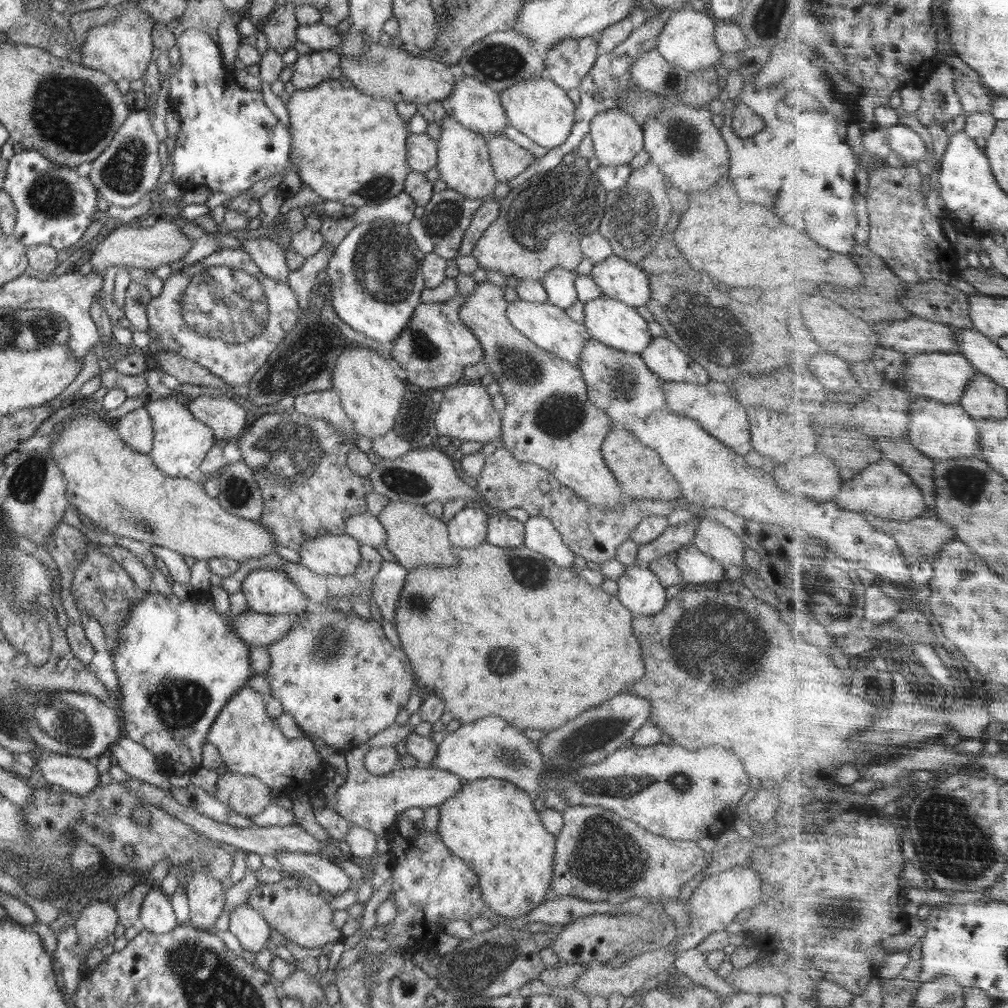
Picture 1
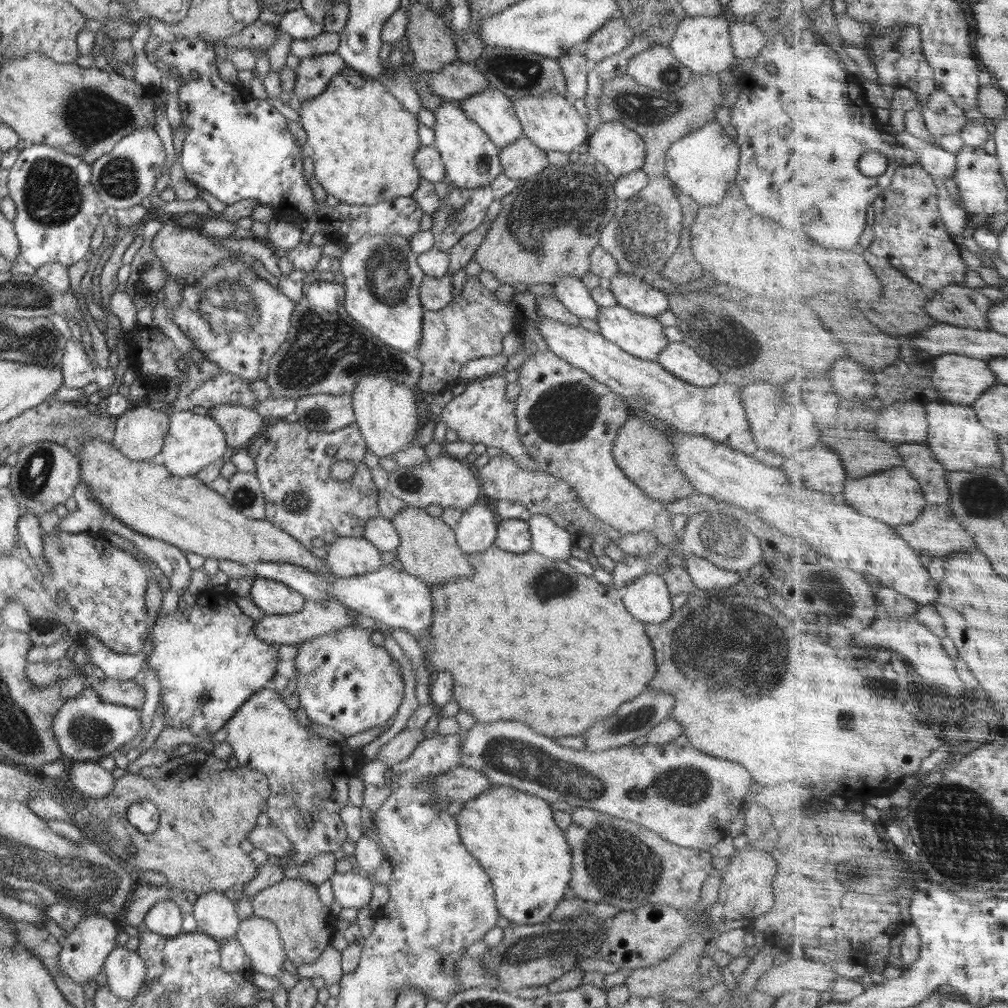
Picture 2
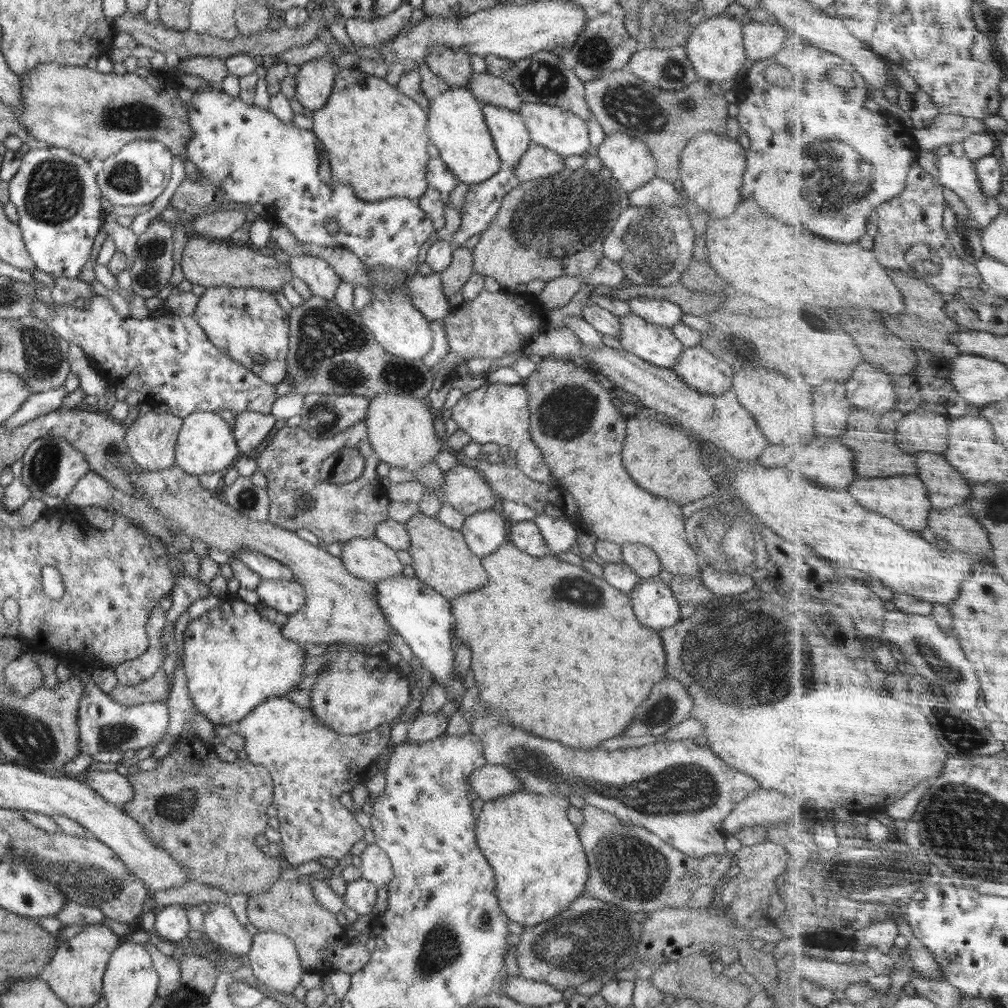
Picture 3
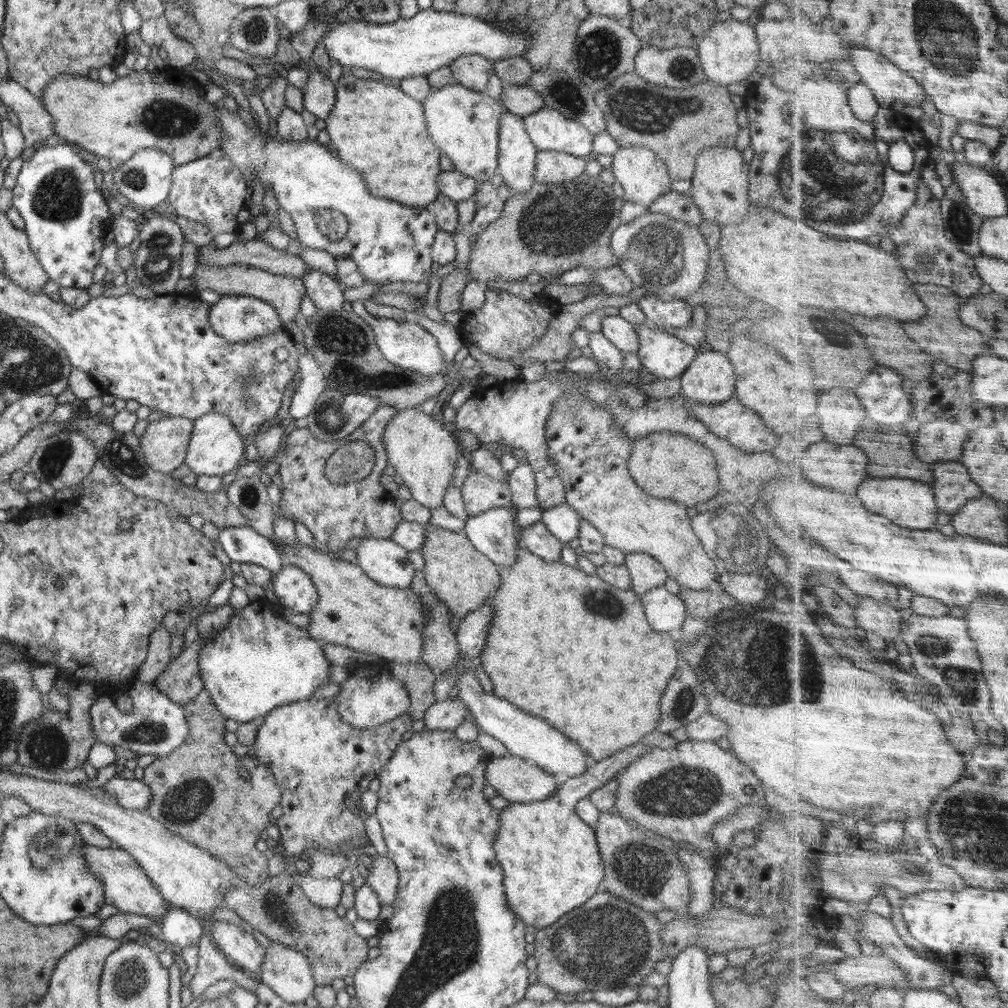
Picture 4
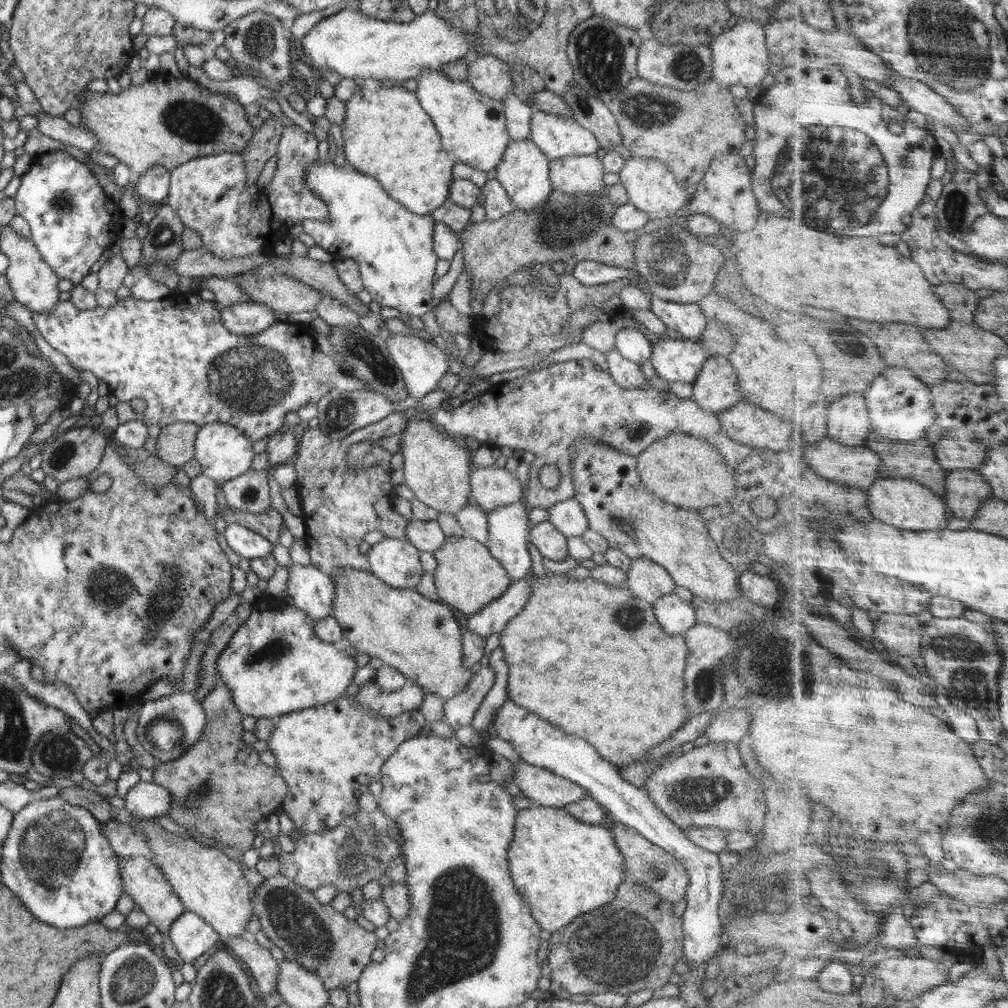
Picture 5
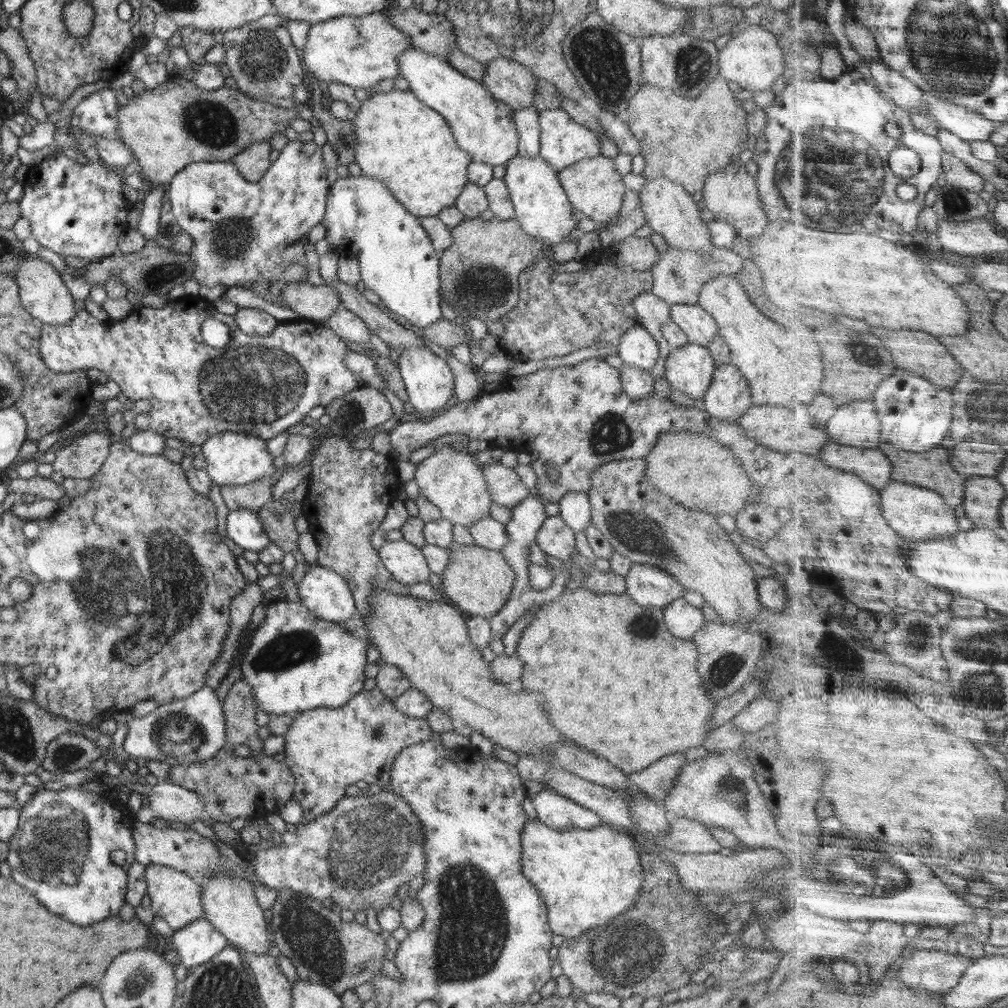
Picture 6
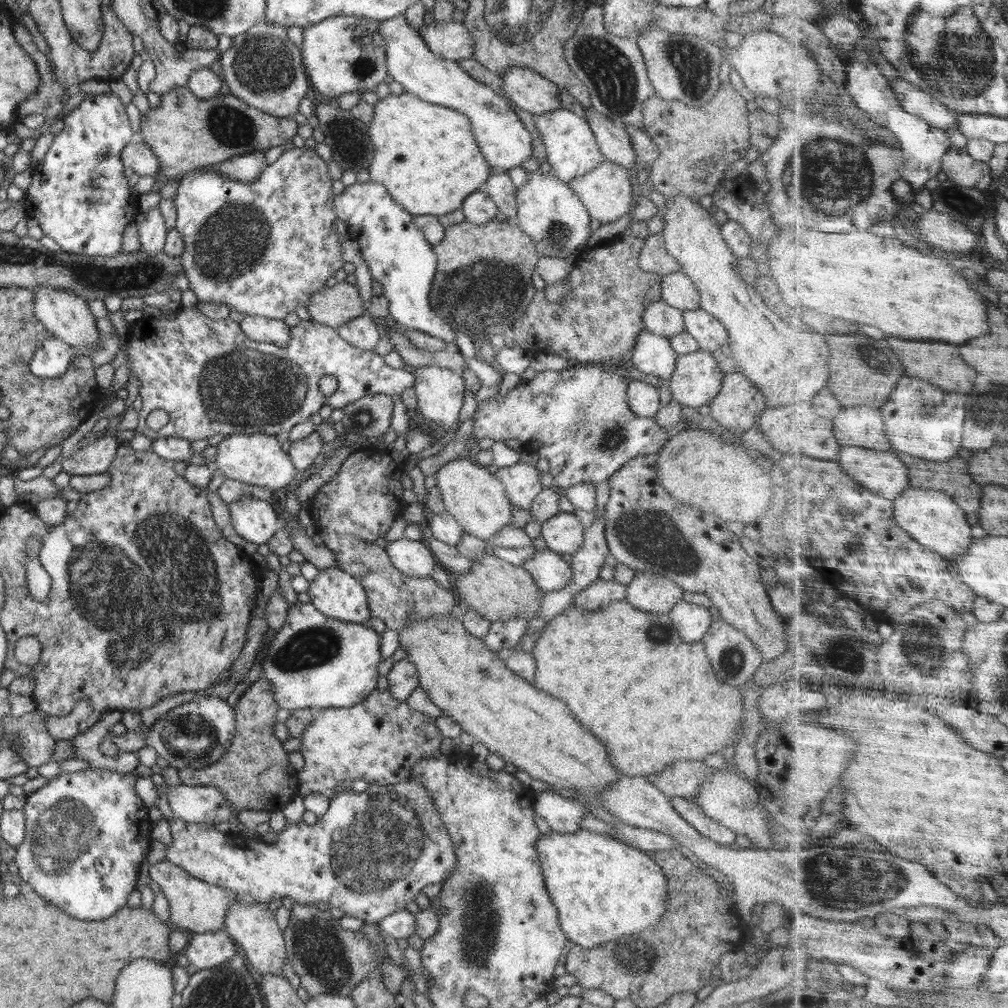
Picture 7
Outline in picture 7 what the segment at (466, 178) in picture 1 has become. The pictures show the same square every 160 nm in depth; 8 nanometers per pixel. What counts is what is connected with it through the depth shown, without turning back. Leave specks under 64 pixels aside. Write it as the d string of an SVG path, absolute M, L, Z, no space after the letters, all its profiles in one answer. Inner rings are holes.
M405 16L379 21L379 33L386 41L388 76L404 87L404 92L420 100L456 110L470 119L478 149L492 168L508 170L532 158L532 138L516 112L492 88L470 77L455 60L437 57Z

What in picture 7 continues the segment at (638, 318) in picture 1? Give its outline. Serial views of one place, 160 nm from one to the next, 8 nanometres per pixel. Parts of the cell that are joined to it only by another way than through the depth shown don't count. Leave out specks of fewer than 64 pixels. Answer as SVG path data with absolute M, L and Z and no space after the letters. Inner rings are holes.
M708 351L679 355L669 381L671 395L682 406L708 405L720 392L724 374Z

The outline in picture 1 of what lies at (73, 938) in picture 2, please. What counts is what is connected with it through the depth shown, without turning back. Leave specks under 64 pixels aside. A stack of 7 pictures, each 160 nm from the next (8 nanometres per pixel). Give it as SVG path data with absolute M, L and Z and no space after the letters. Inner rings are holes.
M108 901L92 902L84 907L80 917L74 922L79 938L77 953L89 953L106 938L114 934L119 920L117 910Z

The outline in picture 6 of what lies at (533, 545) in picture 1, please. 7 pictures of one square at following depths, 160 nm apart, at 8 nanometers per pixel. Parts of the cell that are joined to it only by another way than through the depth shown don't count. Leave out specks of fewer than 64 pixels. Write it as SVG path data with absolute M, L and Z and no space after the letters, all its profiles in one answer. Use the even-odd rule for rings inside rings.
M567 492L558 502L559 515L575 532L583 532L591 524L591 506L586 492Z

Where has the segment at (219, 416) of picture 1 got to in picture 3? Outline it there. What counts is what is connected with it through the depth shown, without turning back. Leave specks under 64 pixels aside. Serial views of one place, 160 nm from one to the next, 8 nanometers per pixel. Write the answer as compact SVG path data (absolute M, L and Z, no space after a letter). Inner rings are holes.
M246 411L235 415L233 437L239 452L243 455L253 454L276 424L277 418L271 414Z

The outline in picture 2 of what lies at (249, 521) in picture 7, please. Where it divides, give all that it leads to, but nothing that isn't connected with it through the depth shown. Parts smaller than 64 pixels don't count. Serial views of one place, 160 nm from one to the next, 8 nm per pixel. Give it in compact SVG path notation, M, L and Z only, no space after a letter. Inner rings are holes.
M263 561L253 567L257 577L276 580L284 584L297 591L305 601L336 599L342 605L384 623L393 630L396 628L406 630L410 636L416 637L418 642L420 639L430 637L430 628L434 620L432 593L430 593L429 586L418 579L418 576L412 576L405 571L400 572L392 566L350 578L312 574L310 570L298 568L284 561Z

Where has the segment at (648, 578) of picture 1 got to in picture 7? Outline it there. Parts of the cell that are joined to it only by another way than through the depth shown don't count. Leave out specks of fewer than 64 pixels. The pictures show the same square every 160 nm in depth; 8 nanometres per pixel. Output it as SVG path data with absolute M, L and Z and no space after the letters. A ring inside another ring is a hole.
M680 601L672 607L669 616L678 635L687 643L701 641L714 621L706 607L685 601Z

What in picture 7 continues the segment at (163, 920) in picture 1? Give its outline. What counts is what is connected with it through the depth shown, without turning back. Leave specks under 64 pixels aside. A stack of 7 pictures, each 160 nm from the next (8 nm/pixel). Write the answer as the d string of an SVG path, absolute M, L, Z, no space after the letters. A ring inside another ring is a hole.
M220 929L190 933L189 941L182 952L198 970L204 970L225 963L240 950L227 933Z

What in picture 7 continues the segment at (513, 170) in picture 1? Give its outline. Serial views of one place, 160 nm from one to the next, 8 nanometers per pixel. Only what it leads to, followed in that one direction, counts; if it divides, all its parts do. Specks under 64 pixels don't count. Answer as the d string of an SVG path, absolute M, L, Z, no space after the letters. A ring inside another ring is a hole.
M606 161L598 164L589 173L573 178L567 184L582 201L584 208L588 212L590 219L597 220L600 225L610 224L632 210L632 202L637 194L633 190L631 176L627 168Z

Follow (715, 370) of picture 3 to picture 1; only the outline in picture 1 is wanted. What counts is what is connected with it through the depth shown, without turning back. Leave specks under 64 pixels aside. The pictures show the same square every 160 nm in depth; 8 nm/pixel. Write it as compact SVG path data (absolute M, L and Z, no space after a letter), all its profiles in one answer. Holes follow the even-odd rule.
M652 337L639 355L663 381L706 384L709 372L681 351L668 337Z

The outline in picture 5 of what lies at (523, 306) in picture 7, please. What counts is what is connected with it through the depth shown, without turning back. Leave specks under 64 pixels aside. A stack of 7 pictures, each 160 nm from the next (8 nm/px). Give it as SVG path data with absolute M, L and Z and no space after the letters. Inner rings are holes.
M554 189L549 199L541 204L542 208L534 212L522 212L514 210L510 214L502 216L496 221L484 221L481 224L470 222L468 227L462 231L462 249L464 250L464 266L472 277L472 296L484 301L490 289L502 282L507 276L515 273L523 266L529 264L552 264L562 260L567 263L570 258L576 258L577 262L583 260L595 260L608 266L620 268L633 268L633 244L639 232L621 232L612 226L612 215L616 210L609 196L604 193L597 195L587 195L578 193L576 195L566 194L565 192Z

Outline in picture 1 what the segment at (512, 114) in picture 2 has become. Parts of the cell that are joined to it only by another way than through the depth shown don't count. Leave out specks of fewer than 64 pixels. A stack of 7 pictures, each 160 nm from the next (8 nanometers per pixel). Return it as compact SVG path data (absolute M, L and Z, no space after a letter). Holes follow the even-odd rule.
M464 76L456 82L452 96L440 102L446 115L456 119L466 129L488 136L500 136L510 121L504 113L499 93L484 82Z

